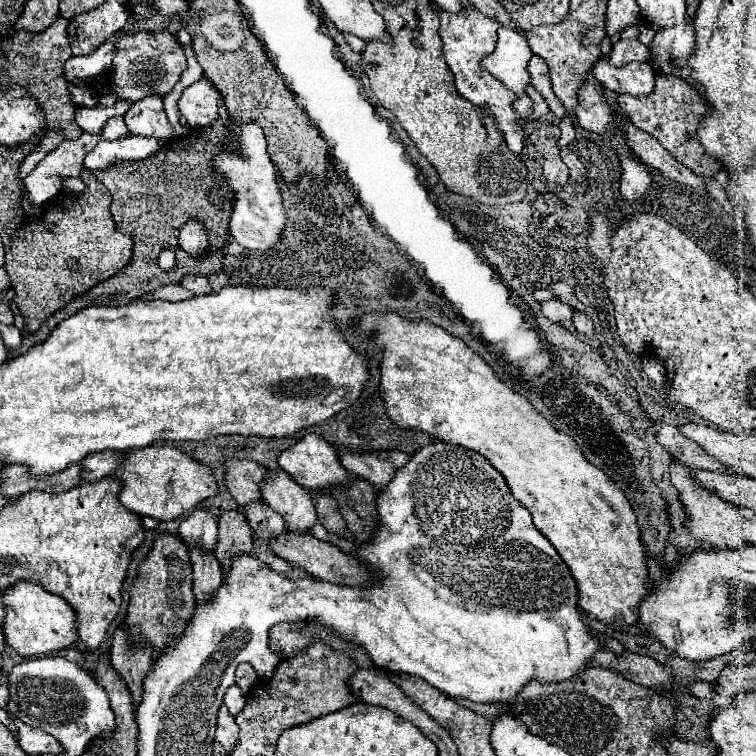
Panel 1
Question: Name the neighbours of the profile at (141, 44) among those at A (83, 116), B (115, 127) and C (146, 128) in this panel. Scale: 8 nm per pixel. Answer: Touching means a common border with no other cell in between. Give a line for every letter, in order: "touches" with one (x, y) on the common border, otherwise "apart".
A: touches (125, 99)
B: apart
C: touches (148, 95)

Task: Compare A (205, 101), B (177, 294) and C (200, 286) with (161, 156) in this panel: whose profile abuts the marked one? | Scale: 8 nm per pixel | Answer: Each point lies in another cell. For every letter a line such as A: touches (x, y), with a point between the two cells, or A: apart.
A: touches (203, 126)
B: touches (164, 285)
C: touches (193, 274)

